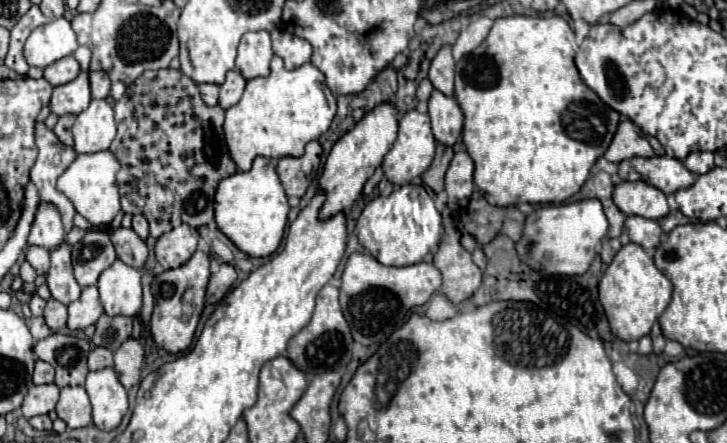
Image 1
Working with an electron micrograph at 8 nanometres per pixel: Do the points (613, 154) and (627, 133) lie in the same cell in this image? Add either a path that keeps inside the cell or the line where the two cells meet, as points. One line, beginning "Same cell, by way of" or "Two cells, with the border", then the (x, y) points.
Same cell, by way of (619, 142)

